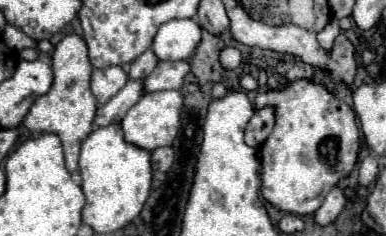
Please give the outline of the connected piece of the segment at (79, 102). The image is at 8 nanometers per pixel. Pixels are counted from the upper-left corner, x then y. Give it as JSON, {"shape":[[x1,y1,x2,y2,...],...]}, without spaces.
{"shape":[[67,34,57,46,51,56,51,66,53,66,53,86,47,94,39,96,35,104,31,106,29,114,25,116,23,124,35,134,55,134,59,136,63,150,65,150,65,164,69,172,77,172,79,166,79,148,81,142,91,134,93,130,93,118,95,118,95,98,89,88,89,78,93,72,93,66,87,56,87,44,81,36,77,34]]}

